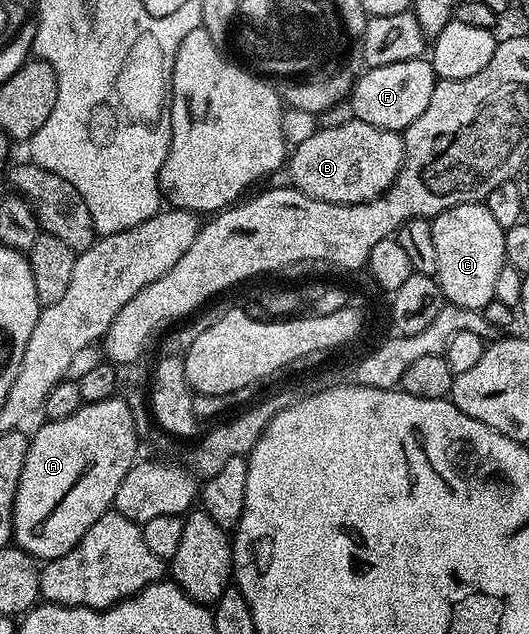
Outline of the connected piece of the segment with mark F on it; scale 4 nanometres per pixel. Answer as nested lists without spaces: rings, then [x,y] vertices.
[[[425,57],[362,70],[348,96],[349,103],[353,106],[353,117],[379,129],[404,132],[411,121],[415,121],[415,117],[421,116],[423,109],[427,109],[437,81],[432,62]]]

